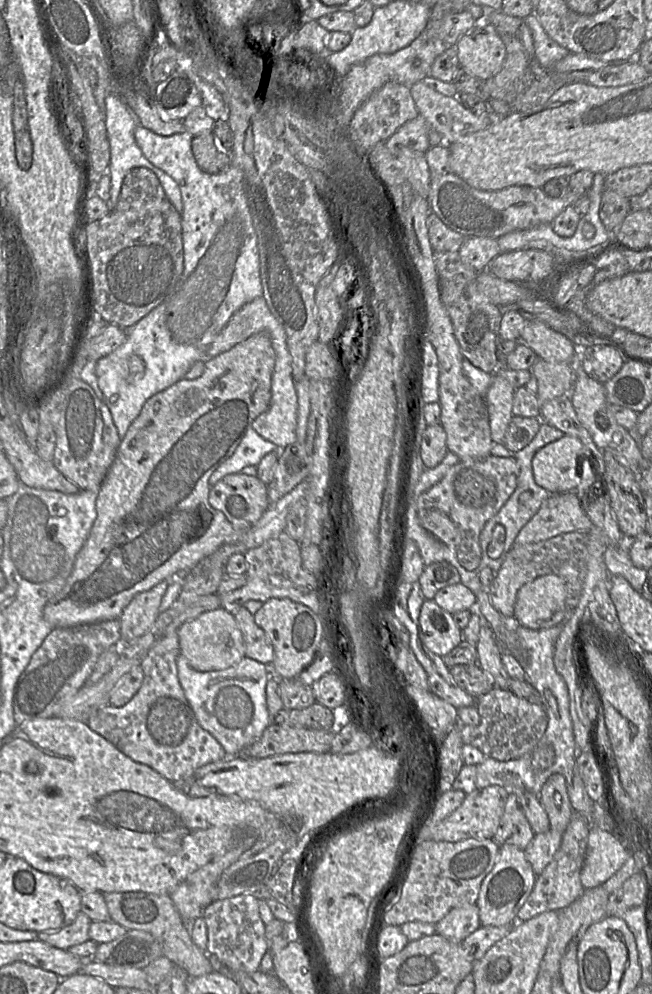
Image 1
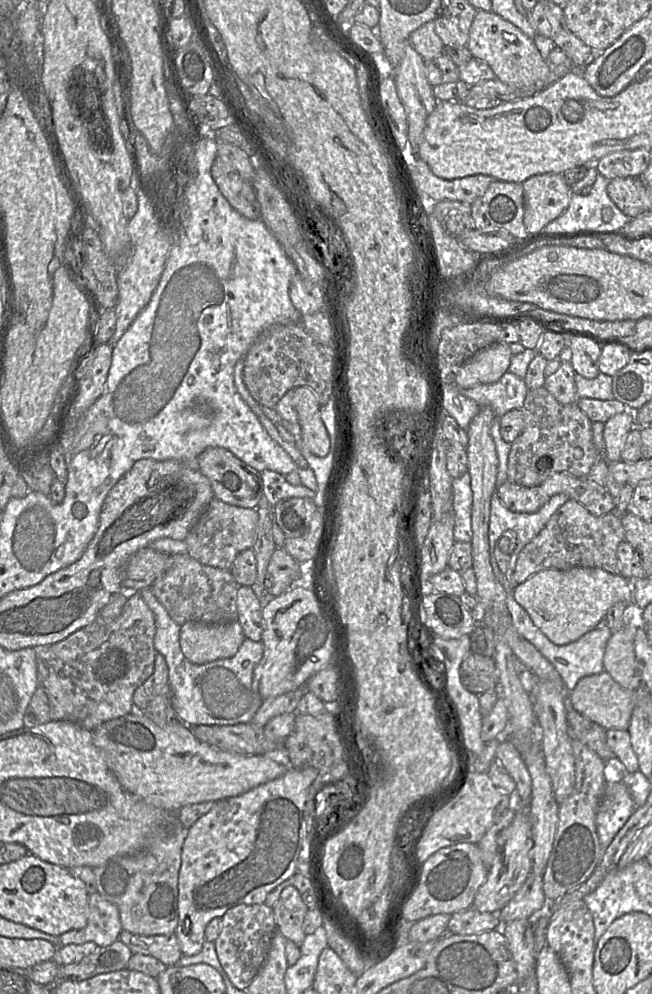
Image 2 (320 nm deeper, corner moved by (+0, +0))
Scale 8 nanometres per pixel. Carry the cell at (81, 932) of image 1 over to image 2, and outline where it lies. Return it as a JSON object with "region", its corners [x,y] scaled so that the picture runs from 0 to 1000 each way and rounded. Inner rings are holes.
{"region":[[[146,897],[135,903],[133,930],[121,936],[109,936],[90,942],[95,952],[144,948],[152,953],[172,950],[187,937],[183,915],[178,910]]]}

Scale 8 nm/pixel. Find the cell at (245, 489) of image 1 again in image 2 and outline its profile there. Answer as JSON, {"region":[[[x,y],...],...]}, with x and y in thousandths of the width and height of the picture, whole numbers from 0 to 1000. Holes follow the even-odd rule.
{"region":[[[319,450],[305,459],[305,474],[322,486],[328,500],[353,508],[393,512],[403,499],[400,476],[363,461],[351,453]]]}

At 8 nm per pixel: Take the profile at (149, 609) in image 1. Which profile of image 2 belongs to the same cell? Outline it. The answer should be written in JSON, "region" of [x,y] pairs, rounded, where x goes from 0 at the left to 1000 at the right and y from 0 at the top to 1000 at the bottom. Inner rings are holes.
{"region":[[[215,597],[199,600],[186,618],[169,627],[143,627],[101,643],[58,653],[60,690],[72,697],[80,725],[106,725],[144,735],[158,727],[199,718],[206,714],[204,698],[235,677],[241,655],[236,651],[238,621]]]}

